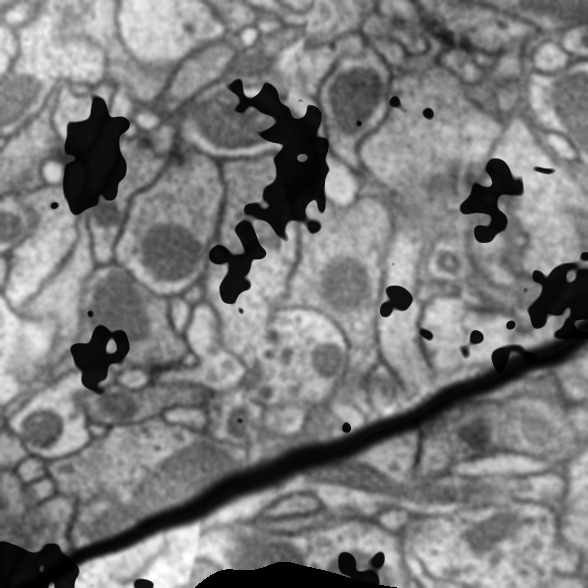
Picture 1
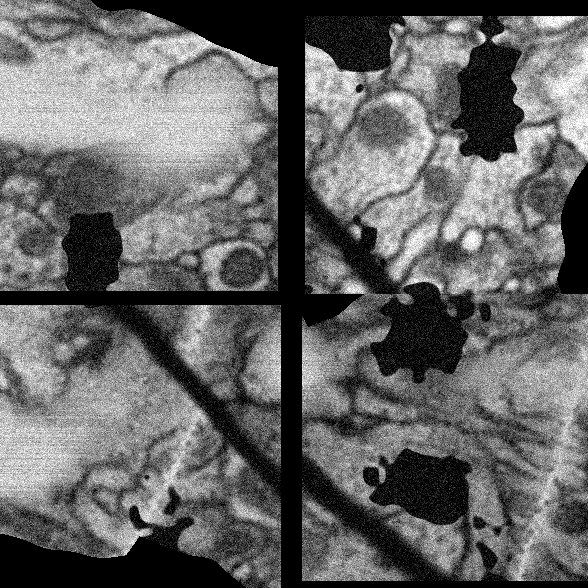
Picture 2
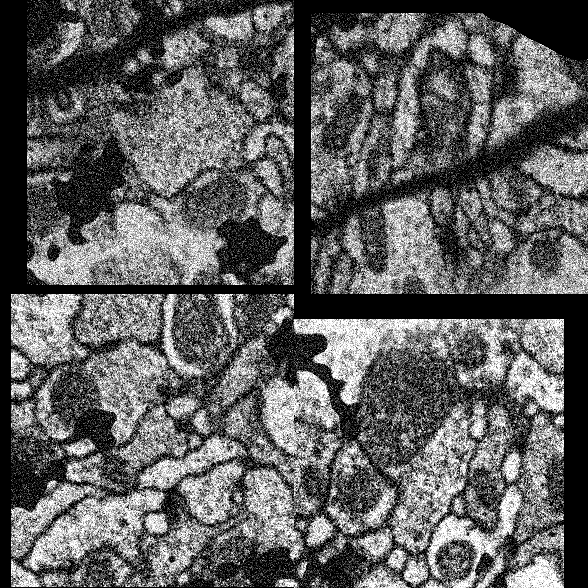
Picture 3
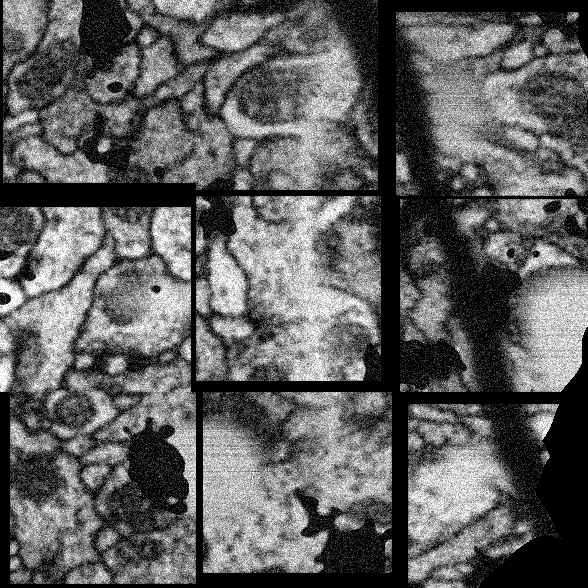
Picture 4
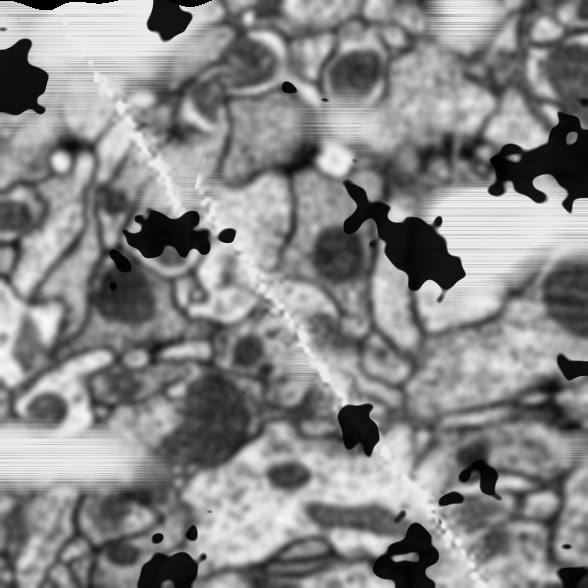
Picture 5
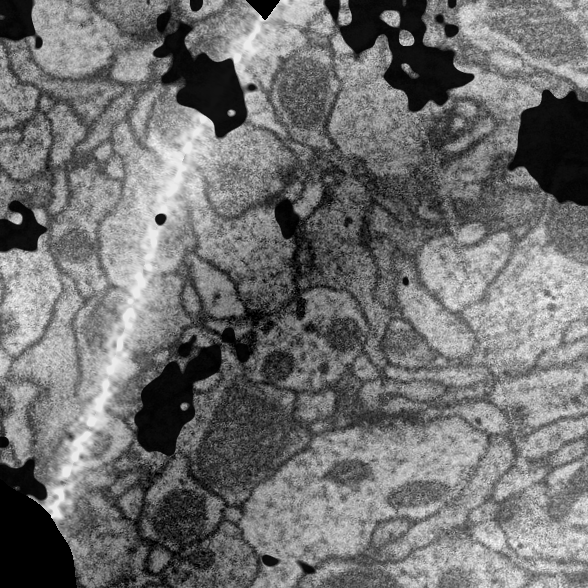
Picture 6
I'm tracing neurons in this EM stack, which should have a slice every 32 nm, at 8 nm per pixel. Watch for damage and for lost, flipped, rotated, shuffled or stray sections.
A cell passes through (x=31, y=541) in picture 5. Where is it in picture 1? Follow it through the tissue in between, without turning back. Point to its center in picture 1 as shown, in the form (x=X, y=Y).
(x=47, y=528)

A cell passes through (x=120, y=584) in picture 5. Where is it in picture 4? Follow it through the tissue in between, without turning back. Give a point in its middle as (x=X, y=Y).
(x=163, y=563)

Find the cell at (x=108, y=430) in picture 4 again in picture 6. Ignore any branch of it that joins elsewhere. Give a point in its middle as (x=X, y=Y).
(x=235, y=435)

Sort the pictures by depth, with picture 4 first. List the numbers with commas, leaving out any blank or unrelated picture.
4, 6, 2, 3, 1, 5

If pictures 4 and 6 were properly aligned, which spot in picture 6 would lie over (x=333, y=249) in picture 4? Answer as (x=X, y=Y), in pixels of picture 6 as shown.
(x=314, y=246)

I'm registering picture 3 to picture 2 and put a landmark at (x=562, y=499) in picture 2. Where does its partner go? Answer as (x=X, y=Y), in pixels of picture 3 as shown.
(x=529, y=238)

